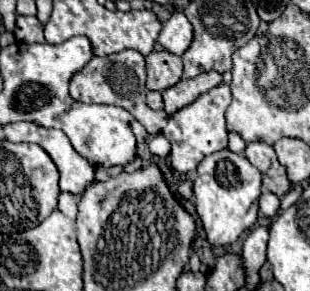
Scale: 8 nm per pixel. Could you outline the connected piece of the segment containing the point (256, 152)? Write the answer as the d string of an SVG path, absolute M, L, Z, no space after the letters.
M261 141L247 143L245 157L251 161L251 165L255 165L261 171L265 189L275 193L277 197L283 197L285 193L291 191L291 181L287 177L287 169L277 159L277 155L275 155L271 145L261 143Z

